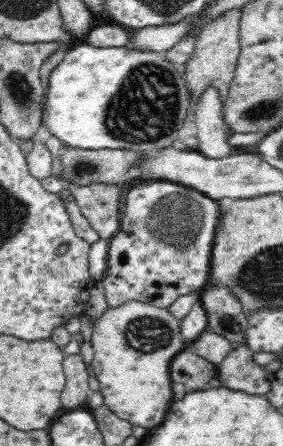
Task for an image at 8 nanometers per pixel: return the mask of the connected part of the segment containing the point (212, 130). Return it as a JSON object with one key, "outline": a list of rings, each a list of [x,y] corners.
{"outline":[[[214,88],[206,90],[200,98],[200,102],[197,103],[193,109],[196,116],[196,126],[198,127],[197,137],[200,140],[199,152],[207,158],[213,160],[220,160],[222,158],[228,158],[232,156],[232,147],[228,145],[228,140],[231,132],[226,131],[226,125],[224,125],[224,119],[222,119],[222,102],[220,101],[218,92]]]}

